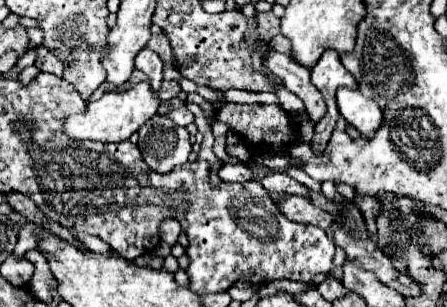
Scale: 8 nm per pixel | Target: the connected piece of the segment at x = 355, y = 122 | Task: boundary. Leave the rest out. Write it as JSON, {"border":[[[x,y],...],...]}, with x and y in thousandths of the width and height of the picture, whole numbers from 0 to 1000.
{"border":[[[761,287],[756,306],[756,358],[774,384],[779,404],[787,404],[810,443],[832,443],[855,397],[855,358],[850,345],[814,319],[805,293],[783,293],[783,287]]]}

